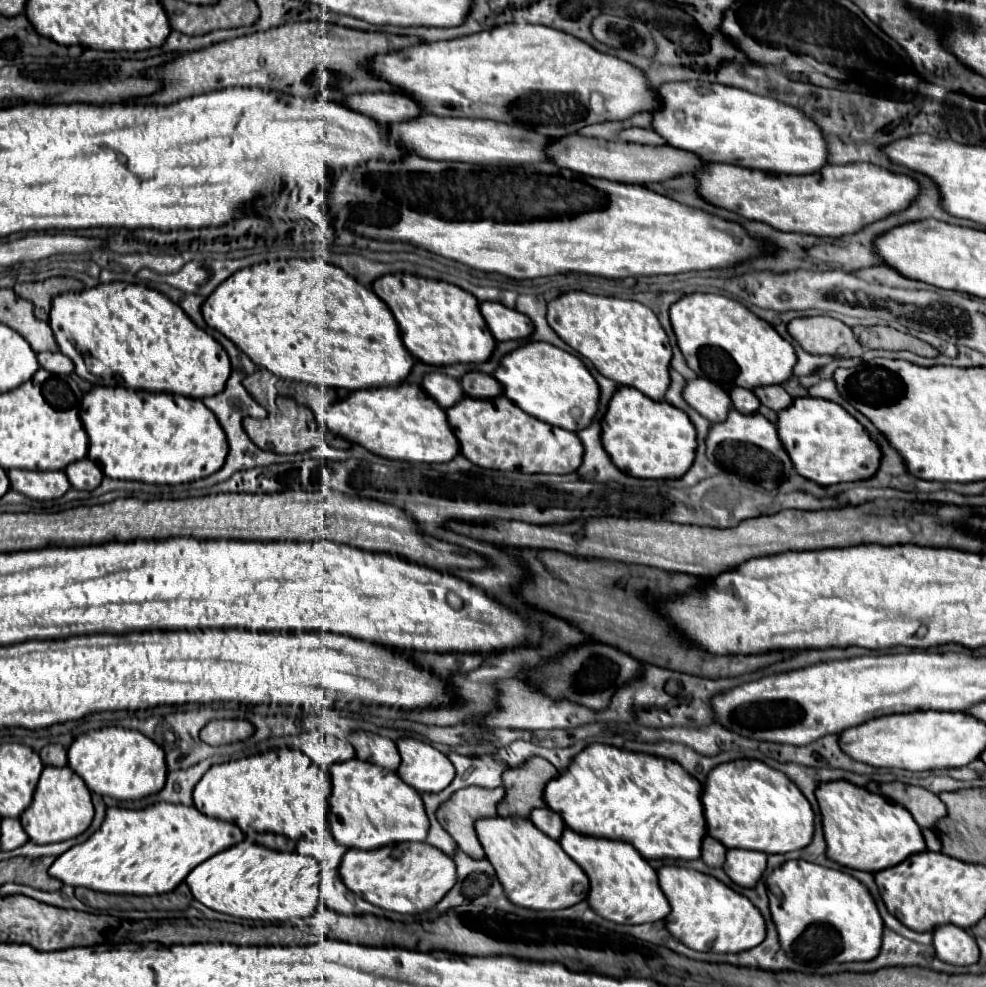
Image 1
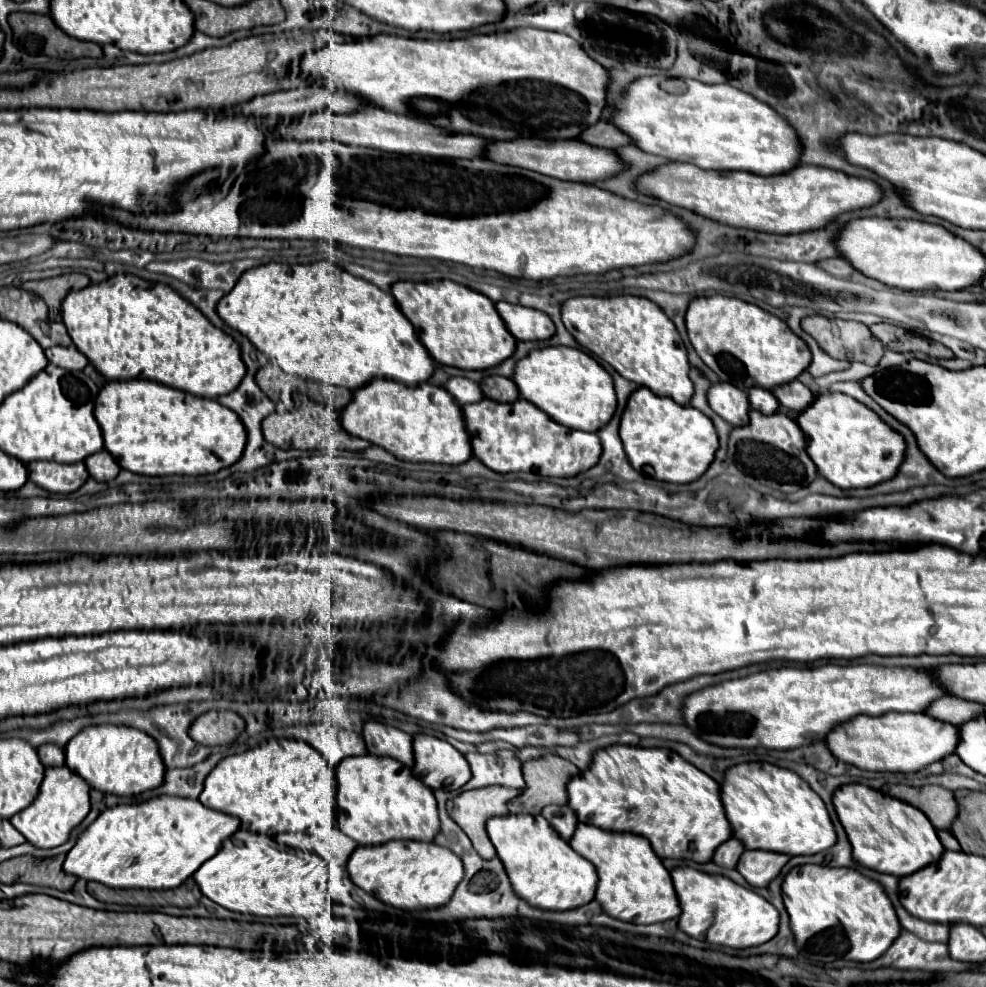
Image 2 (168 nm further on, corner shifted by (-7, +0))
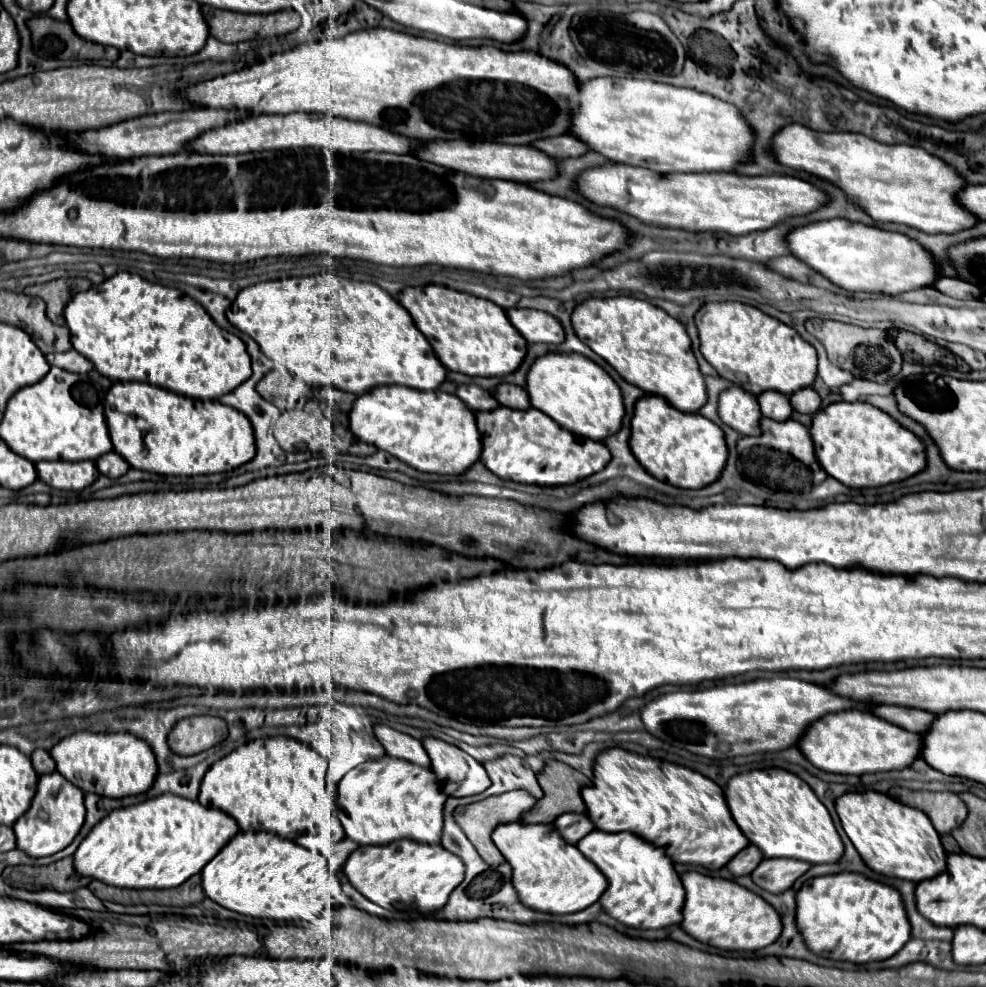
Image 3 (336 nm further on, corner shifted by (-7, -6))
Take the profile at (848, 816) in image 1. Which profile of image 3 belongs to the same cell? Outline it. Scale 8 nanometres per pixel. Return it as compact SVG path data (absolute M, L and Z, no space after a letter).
M847 792L835 800L837 816L865 864L885 876L921 882L945 870L947 854L925 812L909 808L881 792Z

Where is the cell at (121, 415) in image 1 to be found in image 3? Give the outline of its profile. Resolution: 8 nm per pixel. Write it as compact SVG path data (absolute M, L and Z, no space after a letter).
M115 382L105 396L105 420L113 450L135 470L167 476L199 476L233 470L255 456L251 422L219 402L177 396L145 382Z

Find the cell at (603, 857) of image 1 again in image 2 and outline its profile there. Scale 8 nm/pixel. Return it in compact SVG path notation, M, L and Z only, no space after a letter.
M579 824L569 844L577 854L587 858L597 868L599 886L595 898L609 916L625 922L635 920L637 924L655 924L681 914L673 880L657 854L653 854L647 838L637 834L613 834L613 830Z

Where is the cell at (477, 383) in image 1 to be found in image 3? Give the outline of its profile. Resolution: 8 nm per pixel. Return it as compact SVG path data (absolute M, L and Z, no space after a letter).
M499 384L493 390L493 398L507 408L515 408L515 410L525 410L529 408L529 396L525 392L525 388L515 386L515 384Z

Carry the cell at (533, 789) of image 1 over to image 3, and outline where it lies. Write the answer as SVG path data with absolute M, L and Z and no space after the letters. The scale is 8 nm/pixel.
M549 760L537 780L545 796L521 816L521 822L551 824L563 812L585 812L579 792L589 784L587 776L559 760Z

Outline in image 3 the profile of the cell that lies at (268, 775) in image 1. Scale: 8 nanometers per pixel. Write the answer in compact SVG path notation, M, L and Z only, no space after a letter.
M275 736L275 738L253 740L237 748L235 752L227 754L209 768L209 772L201 782L199 802L207 808L215 808L229 814L231 818L237 820L241 830L271 832L281 838L293 840L317 828L319 820L333 808L333 802L317 802L317 798L331 798L325 790L325 770L327 770L325 758L313 752L313 748L309 748L307 744L301 744L293 738Z

